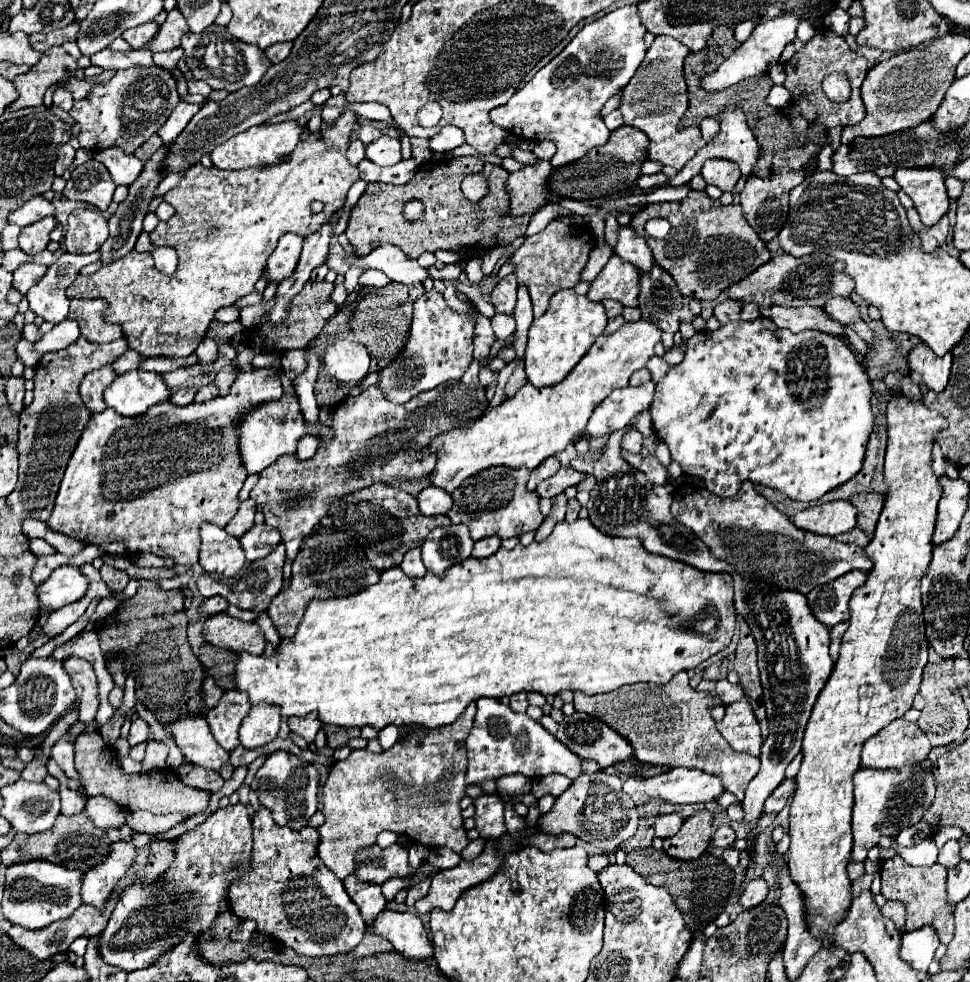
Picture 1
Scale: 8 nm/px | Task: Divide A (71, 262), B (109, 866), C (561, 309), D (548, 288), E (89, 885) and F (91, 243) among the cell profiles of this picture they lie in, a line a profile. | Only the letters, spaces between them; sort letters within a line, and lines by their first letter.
A
B E
C
D
F

